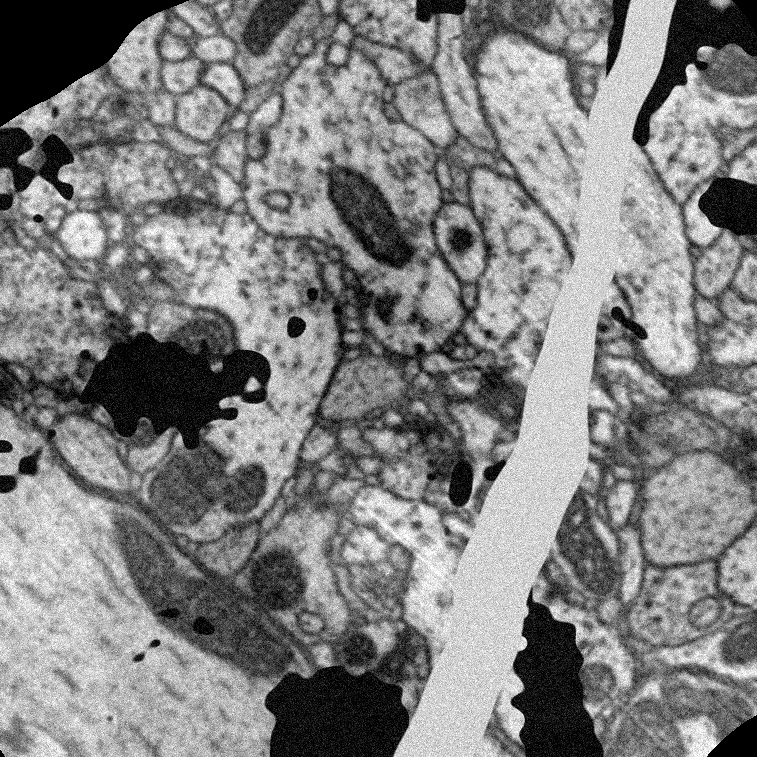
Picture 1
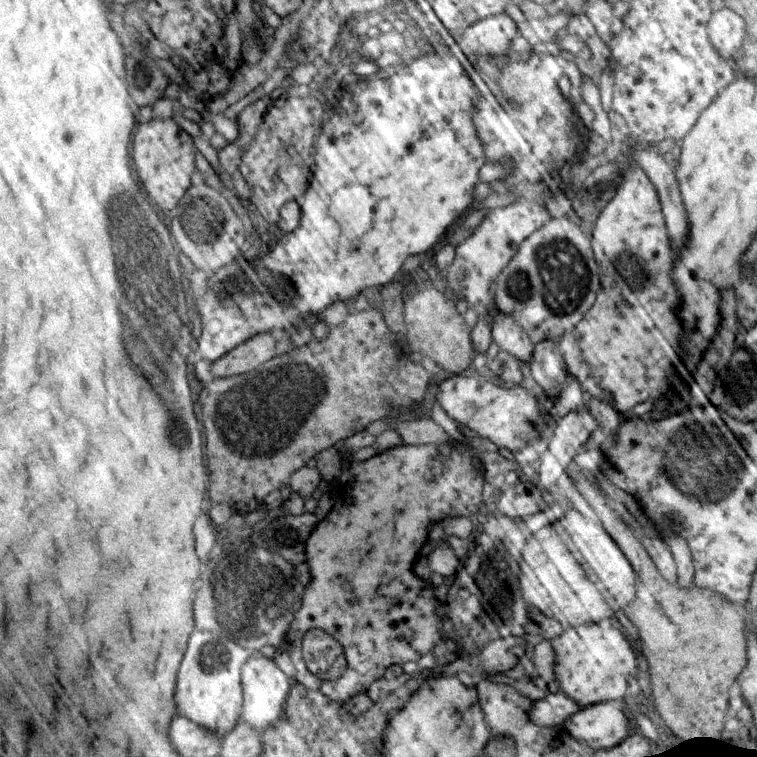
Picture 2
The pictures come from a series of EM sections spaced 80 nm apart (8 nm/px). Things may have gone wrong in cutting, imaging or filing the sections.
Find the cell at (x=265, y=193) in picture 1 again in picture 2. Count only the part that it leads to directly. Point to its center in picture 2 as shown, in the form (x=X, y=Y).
(x=546, y=139)

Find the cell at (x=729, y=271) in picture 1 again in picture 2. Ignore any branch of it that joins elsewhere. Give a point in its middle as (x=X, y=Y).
(x=747, y=390)

